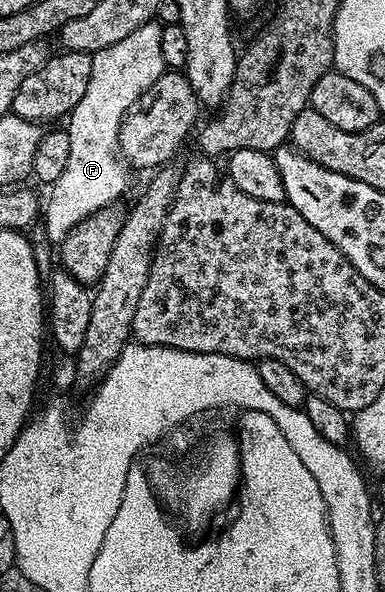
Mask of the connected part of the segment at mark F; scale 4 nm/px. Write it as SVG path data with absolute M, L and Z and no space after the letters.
M151 19L130 31L126 39L91 54L92 70L88 86L80 102L72 108L69 118L71 121L66 125L69 135L69 159L62 175L50 185L52 192L46 203L74 205L74 197L78 195L80 213L84 197L94 195L96 203L96 199L104 195L106 201L109 201L121 189L129 187L129 170L124 169L125 162L120 154L118 131L125 113L166 72L162 55L162 33L161 22Z

